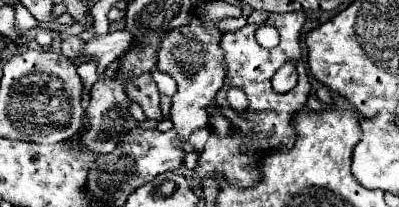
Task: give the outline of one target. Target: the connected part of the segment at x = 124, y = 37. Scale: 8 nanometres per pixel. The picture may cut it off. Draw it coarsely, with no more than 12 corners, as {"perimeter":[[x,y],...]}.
{"perimeter":[[127,30],[93,36],[81,63],[98,59],[98,80],[133,46]]}

